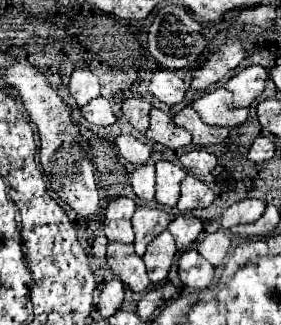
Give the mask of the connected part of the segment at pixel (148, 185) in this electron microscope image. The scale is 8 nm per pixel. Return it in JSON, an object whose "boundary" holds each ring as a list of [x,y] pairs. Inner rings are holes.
{"boundary":[[[141,165],[131,175],[133,191],[143,201],[155,199],[155,167],[153,165]]]}

